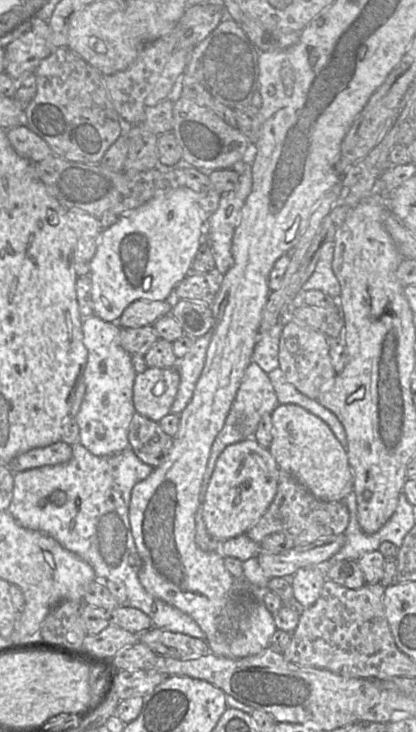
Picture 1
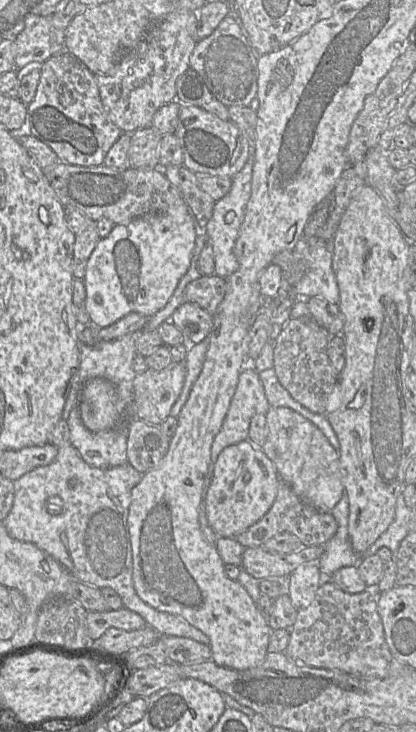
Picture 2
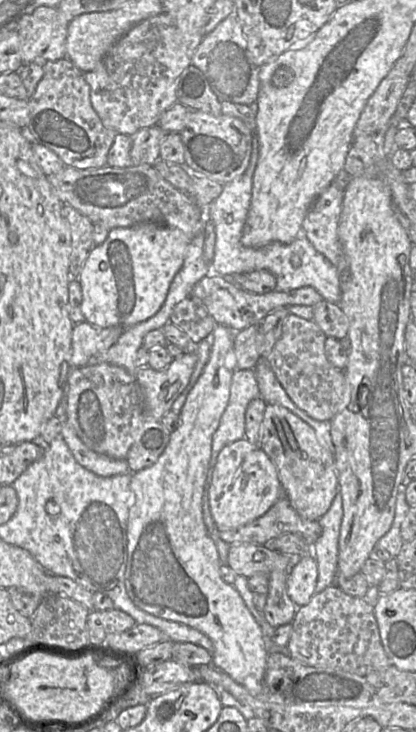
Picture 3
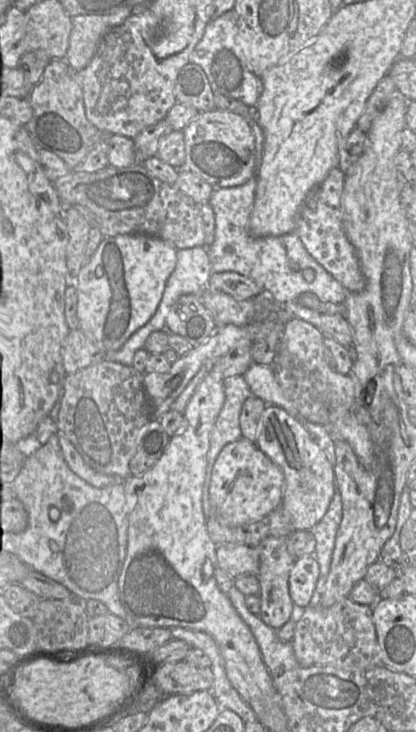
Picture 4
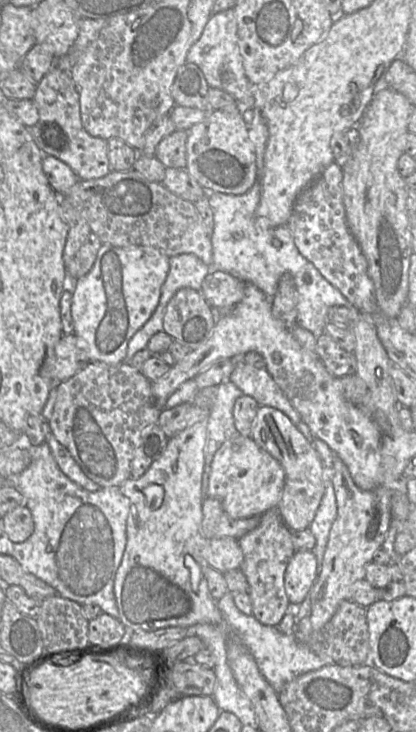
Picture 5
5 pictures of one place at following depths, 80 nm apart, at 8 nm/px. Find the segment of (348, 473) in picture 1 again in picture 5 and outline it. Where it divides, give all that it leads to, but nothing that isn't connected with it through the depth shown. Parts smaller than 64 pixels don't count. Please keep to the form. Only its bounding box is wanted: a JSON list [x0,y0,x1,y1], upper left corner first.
[251,405,324,531]

